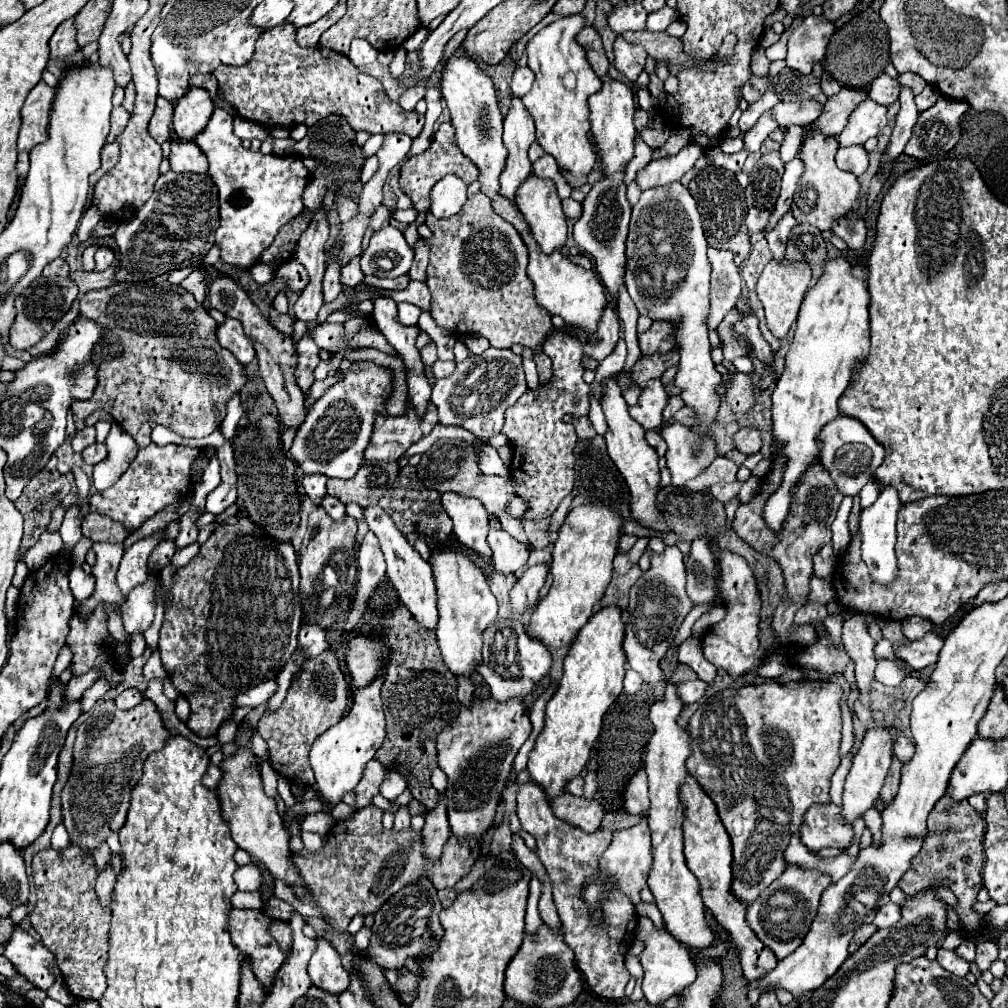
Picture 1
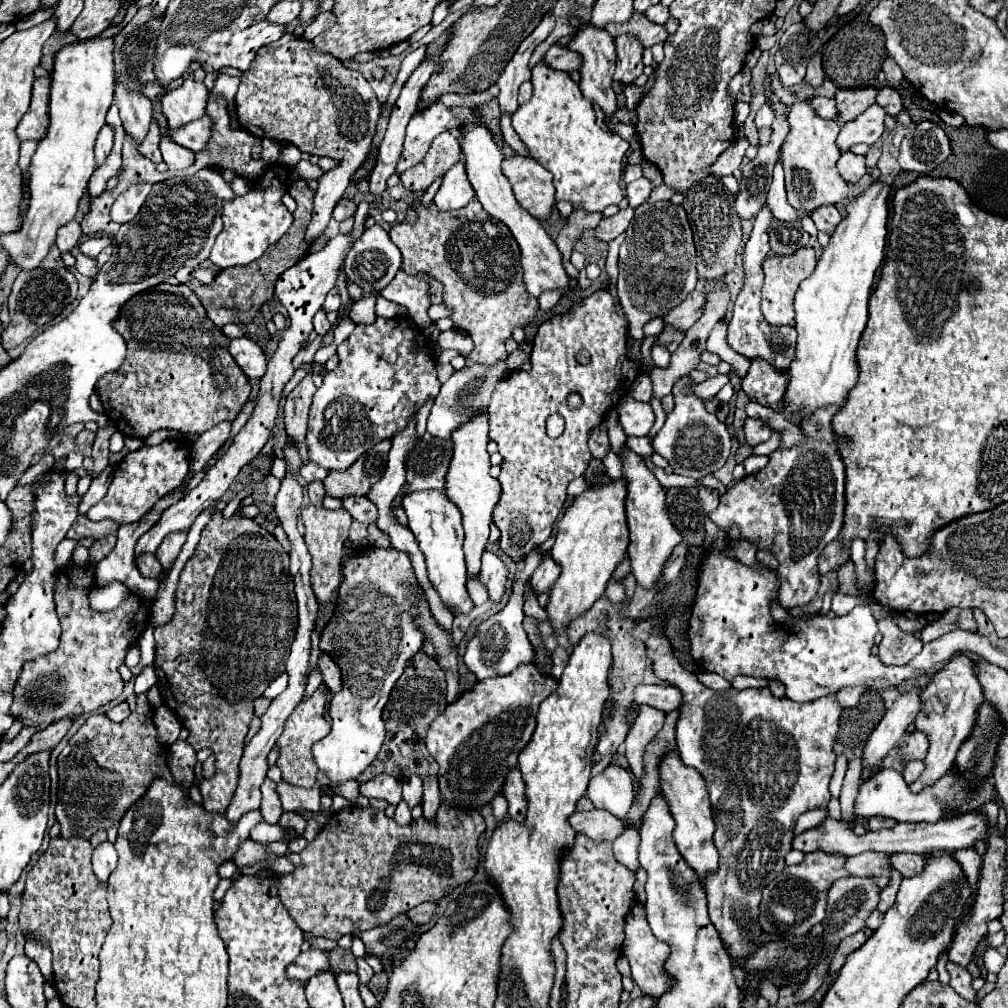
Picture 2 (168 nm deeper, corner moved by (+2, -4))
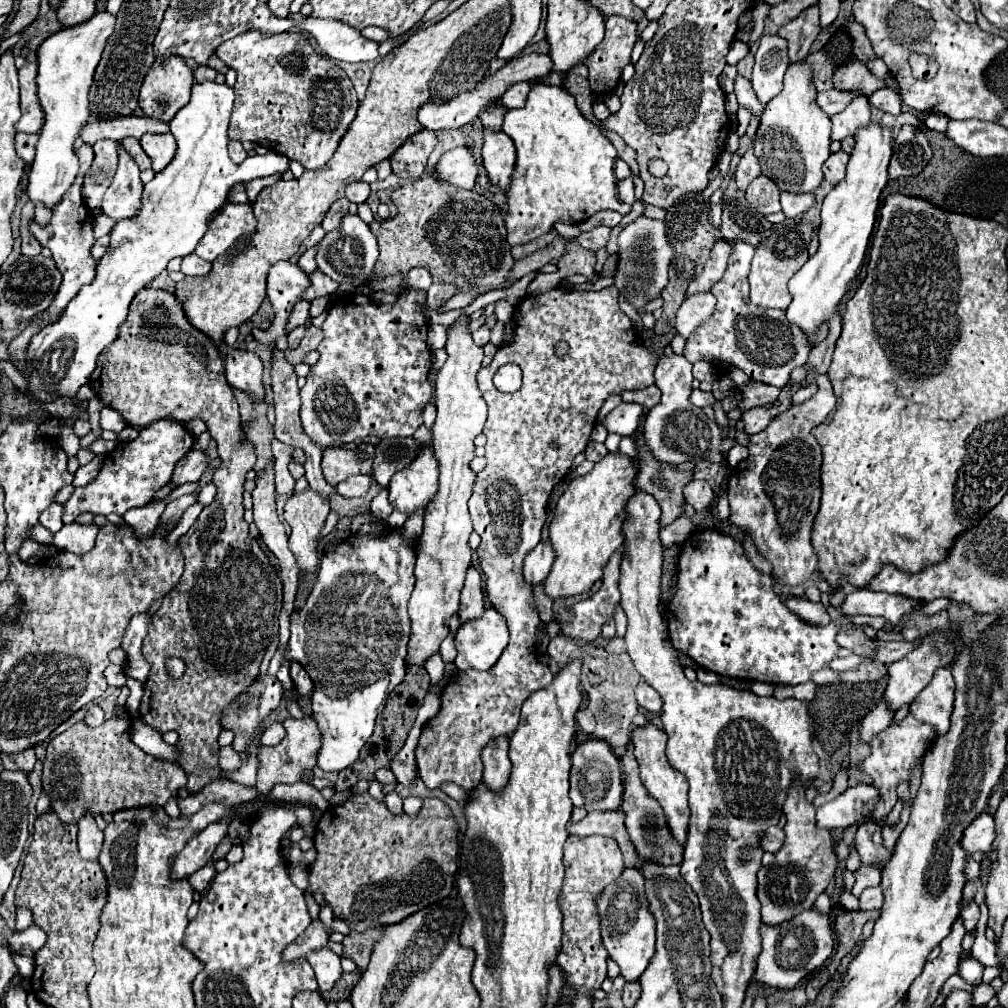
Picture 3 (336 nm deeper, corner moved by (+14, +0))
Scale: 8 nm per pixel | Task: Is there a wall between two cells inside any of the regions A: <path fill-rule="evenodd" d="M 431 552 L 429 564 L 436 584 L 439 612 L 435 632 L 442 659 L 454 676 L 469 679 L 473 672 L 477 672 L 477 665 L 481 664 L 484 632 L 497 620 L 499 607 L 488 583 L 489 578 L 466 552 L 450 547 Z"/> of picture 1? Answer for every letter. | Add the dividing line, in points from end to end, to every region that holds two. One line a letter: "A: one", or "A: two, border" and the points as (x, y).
A: one

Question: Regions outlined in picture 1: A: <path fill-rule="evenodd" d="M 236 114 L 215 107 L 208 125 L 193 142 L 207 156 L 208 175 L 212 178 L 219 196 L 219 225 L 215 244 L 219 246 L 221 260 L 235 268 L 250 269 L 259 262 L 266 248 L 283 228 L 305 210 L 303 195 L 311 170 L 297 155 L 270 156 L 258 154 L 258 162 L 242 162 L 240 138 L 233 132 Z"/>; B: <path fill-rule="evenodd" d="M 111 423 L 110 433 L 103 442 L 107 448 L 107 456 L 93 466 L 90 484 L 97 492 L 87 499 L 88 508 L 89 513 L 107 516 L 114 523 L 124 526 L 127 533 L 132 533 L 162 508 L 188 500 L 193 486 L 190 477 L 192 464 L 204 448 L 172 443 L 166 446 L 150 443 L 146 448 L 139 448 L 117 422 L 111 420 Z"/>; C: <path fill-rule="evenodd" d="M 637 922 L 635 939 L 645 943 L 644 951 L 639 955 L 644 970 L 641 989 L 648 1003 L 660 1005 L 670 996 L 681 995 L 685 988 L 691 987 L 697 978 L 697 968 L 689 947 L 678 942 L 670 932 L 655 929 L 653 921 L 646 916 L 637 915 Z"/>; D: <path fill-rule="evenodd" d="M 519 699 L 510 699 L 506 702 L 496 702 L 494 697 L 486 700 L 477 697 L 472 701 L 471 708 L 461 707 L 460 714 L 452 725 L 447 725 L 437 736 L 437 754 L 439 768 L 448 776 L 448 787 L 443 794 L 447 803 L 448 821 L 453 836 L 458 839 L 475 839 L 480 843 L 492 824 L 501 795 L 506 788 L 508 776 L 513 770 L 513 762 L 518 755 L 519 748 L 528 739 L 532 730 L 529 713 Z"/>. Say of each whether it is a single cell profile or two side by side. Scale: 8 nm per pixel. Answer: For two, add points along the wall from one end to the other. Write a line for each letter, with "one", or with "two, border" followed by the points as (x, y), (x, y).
A: one
B: two, border (140, 448), (114, 483), (97, 492)
C: one
D: one

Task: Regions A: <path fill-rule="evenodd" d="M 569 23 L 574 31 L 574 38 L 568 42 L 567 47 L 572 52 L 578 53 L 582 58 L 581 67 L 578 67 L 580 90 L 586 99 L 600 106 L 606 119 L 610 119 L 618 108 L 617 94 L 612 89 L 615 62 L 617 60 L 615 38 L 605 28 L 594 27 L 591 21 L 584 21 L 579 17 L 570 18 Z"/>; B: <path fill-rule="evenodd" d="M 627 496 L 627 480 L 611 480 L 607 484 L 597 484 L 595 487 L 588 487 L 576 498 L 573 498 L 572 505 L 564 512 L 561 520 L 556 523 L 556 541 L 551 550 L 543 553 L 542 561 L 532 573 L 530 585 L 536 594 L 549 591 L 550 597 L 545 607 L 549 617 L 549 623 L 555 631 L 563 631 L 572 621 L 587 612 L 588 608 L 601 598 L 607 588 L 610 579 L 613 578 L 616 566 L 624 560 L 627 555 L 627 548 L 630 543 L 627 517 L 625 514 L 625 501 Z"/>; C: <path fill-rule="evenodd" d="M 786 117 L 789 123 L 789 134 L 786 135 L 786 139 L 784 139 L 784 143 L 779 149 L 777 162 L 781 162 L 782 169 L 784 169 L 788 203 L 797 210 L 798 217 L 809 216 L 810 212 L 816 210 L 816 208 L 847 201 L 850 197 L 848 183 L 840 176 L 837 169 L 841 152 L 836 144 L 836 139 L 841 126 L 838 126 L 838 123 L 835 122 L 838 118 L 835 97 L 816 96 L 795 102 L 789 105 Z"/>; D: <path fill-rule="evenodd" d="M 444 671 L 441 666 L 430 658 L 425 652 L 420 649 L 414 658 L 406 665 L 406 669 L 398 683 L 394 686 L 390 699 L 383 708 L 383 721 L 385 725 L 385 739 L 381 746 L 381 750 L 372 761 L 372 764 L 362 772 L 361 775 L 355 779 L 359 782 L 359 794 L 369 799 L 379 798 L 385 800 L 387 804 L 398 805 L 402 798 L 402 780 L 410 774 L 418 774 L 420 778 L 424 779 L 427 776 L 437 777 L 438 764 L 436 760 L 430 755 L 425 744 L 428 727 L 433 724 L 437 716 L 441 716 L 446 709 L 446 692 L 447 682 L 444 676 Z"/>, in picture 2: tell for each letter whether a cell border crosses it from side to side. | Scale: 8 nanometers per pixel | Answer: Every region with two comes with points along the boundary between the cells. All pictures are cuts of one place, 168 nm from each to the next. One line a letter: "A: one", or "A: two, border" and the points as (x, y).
A: one
B: two, border (549, 552), (560, 567), (559, 576), (553, 582), (549, 591)
C: two, border (811, 99), (811, 107), (820, 116), (834, 120)
D: two, border (400, 781), (388, 773), (379, 773), (359, 784)

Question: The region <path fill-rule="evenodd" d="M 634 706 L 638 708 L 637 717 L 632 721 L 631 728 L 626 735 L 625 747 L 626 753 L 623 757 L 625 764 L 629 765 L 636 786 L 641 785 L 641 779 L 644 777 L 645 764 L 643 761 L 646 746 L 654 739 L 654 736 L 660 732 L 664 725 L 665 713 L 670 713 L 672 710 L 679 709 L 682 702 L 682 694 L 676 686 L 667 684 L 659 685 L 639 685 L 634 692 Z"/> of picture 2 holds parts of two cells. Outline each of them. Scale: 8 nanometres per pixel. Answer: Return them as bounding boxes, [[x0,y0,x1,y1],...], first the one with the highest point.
[[634,684,682,713],[623,705,665,786]]

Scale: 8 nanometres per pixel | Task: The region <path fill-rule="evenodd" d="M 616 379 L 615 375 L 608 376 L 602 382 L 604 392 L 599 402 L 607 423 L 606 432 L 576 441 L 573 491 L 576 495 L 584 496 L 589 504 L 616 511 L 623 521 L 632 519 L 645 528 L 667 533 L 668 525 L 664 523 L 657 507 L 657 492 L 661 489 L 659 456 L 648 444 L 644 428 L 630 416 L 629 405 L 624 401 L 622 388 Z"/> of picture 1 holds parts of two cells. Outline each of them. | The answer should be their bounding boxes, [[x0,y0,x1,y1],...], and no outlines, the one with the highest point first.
[[600,376,669,532],[573,435,632,521]]

